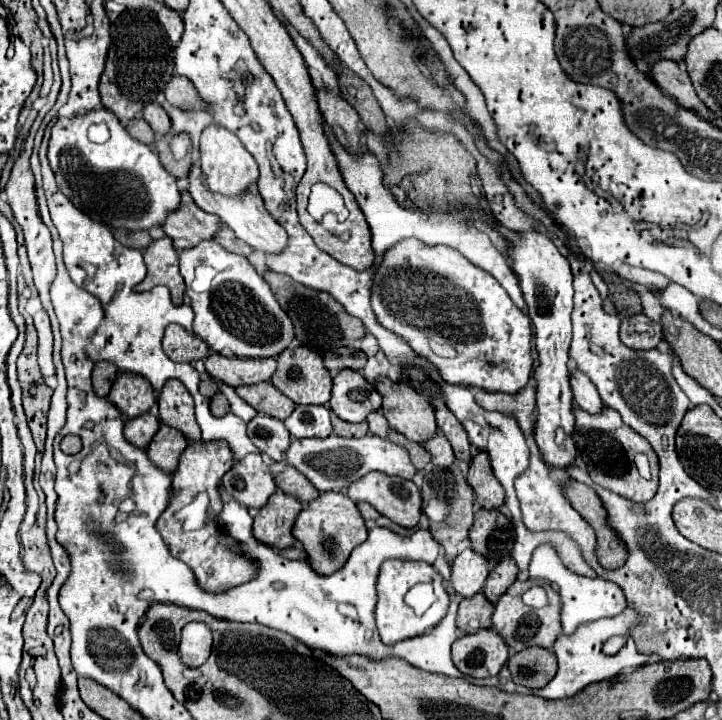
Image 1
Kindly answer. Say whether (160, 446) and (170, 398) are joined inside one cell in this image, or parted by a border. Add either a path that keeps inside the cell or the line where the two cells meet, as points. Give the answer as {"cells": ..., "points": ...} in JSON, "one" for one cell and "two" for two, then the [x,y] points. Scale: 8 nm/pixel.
{"cells":"two","points":[[161,424],[165,424],[166,426],[176,428],[176,430],[179,430],[180,432],[182,432],[182,434],[185,434],[186,440],[189,443]]}

